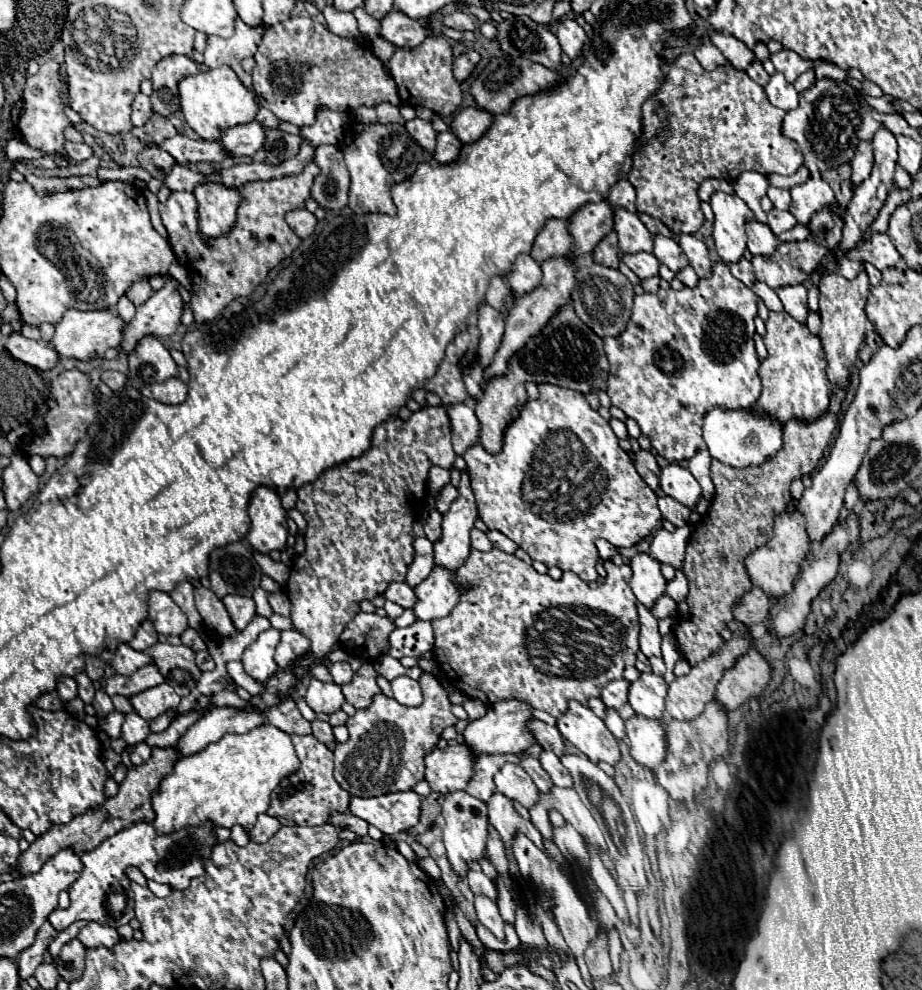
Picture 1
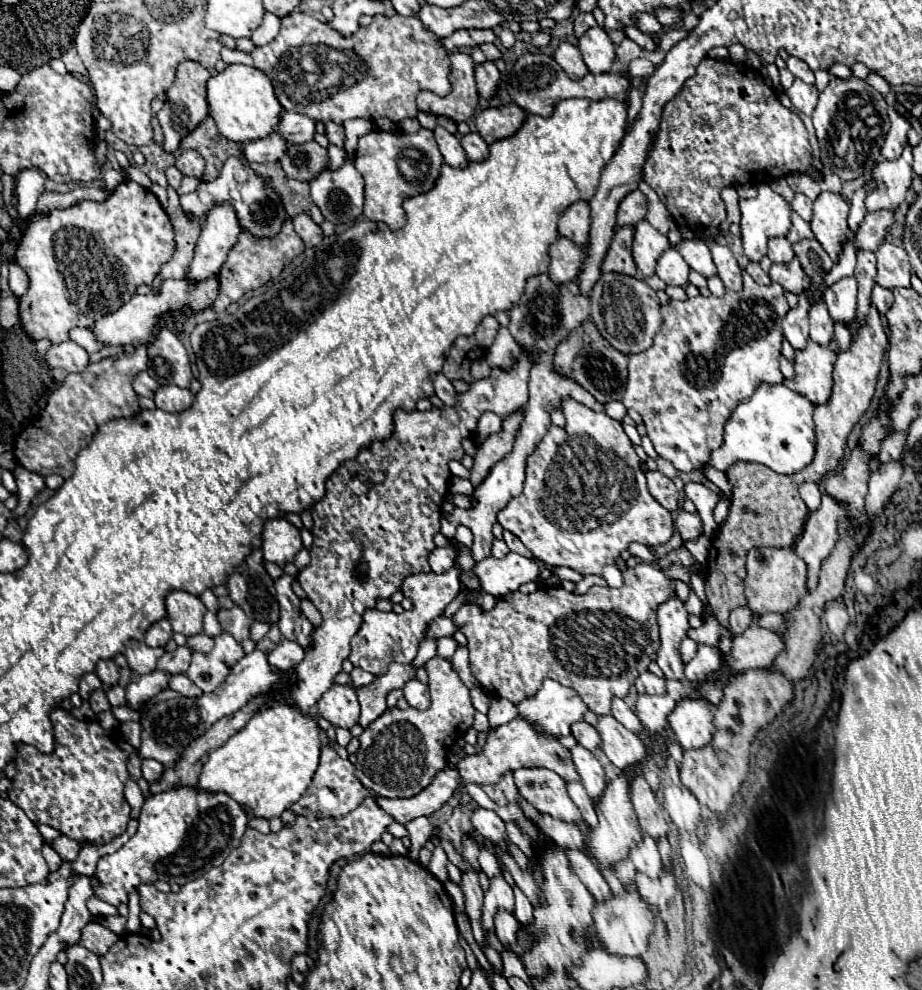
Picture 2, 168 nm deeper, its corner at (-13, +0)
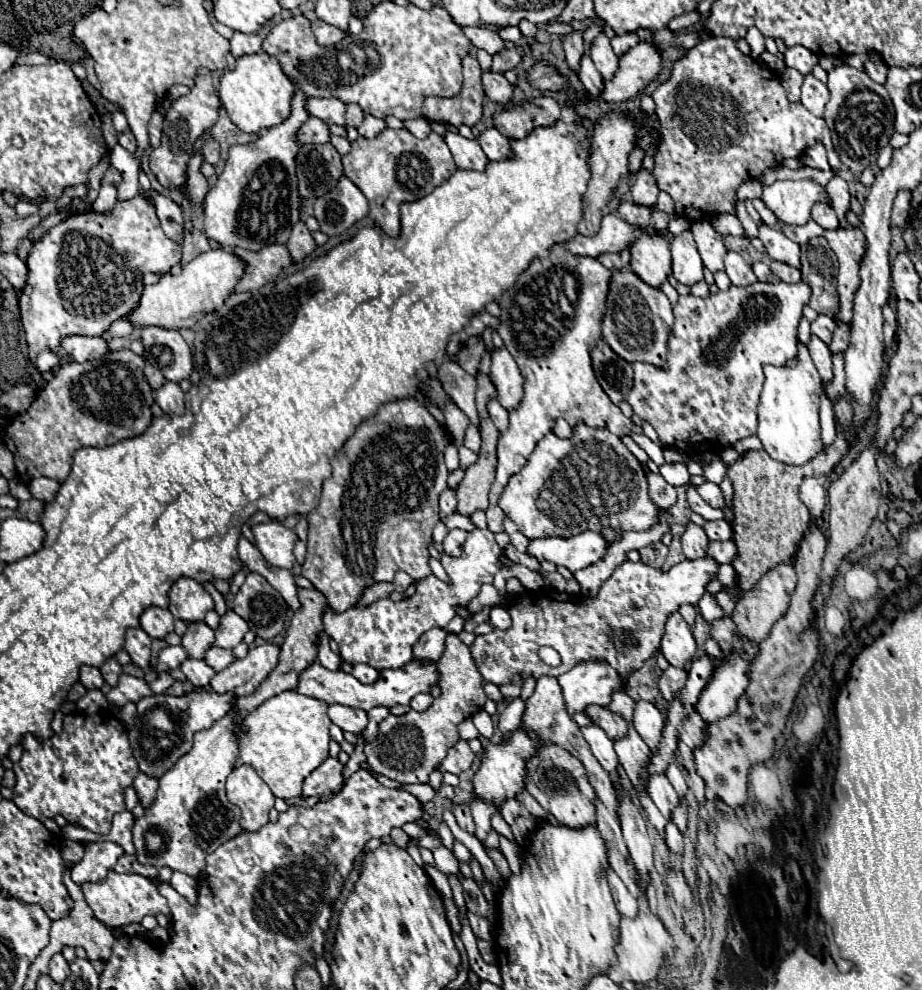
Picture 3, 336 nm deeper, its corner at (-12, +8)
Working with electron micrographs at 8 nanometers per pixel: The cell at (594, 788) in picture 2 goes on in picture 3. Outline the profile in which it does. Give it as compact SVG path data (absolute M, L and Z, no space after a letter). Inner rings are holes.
M587 725L587 727L581 729L581 733L583 733L585 741L589 743L589 749L591 749L591 753L595 755L595 759L601 763L601 767L603 767L607 773L615 771L619 759L617 759L617 755L615 755L613 741L605 735L605 731L599 729L599 727L595 727L595 725Z

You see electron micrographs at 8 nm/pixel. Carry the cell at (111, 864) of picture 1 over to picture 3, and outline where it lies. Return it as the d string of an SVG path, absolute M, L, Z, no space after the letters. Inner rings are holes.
M231 709L223 719L215 721L213 727L195 733L193 749L159 779L155 801L145 809L147 815L135 819L133 825L133 845L139 863L171 867L185 875L199 875L205 867L205 857L243 831L241 811L237 805L229 805L225 793L225 781L233 771L239 751L237 733L241 725L235 725L235 715L237 713ZM149 831L159 837L159 851L147 845L145 837Z

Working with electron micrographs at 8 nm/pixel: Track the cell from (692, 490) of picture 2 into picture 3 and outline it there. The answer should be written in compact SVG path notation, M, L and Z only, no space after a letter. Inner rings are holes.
M705 481L703 485L697 487L697 493L699 493L699 495L701 495L709 505L713 505L713 507L723 507L723 505L725 505L723 493L721 493L719 485L715 485L715 483Z

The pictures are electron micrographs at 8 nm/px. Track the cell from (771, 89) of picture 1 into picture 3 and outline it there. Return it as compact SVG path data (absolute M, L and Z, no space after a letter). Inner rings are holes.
M811 73L803 77L803 85L801 85L801 103L807 111L811 111L817 117L823 117L823 109L825 103L829 101L829 89L815 79Z

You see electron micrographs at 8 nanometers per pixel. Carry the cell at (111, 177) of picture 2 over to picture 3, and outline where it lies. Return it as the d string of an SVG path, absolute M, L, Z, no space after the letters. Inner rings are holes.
M103 183L101 191L99 191L99 197L93 201L93 211L109 213L113 209L115 201L117 201L117 185Z

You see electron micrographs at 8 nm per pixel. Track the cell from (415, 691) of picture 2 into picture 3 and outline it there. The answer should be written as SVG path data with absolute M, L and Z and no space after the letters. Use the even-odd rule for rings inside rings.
M417 693L413 699L411 699L411 709L415 709L415 711L425 711L429 705L431 705L431 701L433 701L433 695L431 693Z

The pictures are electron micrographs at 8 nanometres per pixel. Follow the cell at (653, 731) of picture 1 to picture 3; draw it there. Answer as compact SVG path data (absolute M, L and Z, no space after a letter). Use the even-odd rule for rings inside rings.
M737 651L731 653L725 665L715 669L713 679L703 689L695 705L695 711L707 725L735 711L737 699L747 687L747 669L749 661L745 661Z

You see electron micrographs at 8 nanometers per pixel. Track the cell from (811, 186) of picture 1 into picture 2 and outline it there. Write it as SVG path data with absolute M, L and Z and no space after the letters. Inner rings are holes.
M822 193L814 201L812 231L834 263L840 261L844 243L848 239L850 205L836 193Z

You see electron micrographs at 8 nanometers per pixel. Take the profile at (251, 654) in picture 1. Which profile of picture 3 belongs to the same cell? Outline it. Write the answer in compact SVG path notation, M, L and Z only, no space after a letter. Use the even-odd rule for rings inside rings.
M191 691L185 697L151 695L137 703L135 725L129 731L129 741L133 755L143 773L161 777L169 771L179 757L183 757L193 747L193 735L201 729L209 729L213 721L225 717L233 705L233 693L213 693L213 691Z

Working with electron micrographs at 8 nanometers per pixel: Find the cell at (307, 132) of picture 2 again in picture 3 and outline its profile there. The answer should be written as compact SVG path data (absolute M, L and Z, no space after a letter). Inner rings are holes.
M307 99L311 117L321 117L325 123L345 123L345 103L339 99Z

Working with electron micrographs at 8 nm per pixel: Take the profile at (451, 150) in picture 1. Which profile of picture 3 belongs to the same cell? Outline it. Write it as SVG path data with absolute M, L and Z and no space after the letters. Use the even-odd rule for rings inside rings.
M485 129L479 137L477 143L481 145L483 153L491 159L491 161L501 161L507 159L511 155L509 151L509 139L505 135L501 135L497 129Z

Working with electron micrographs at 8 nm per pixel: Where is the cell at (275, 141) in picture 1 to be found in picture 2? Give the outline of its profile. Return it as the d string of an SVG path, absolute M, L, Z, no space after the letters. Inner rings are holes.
M308 141L294 145L294 149L290 149L290 153L286 153L280 163L288 177L298 181L312 181L330 167L330 157L328 151L316 141Z

